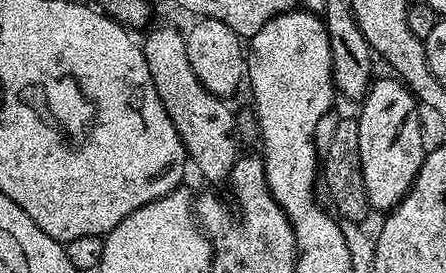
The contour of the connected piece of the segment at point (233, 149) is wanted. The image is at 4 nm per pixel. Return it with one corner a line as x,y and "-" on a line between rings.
153,27
145,32
146,40
143,38
140,46
148,61
148,73
152,73
156,93
160,93
168,117
172,117
172,125
186,145
189,162
193,166
195,163
199,173
210,183
229,180
230,171
240,157
238,139
234,136
234,111
225,98
208,93
192,71
186,35
174,27

